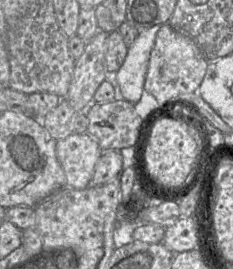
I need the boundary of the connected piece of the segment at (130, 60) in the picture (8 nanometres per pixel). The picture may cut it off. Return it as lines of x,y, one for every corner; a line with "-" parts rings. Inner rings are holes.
157,24
140,31
133,44
128,47
122,66
115,73
119,97
129,103
136,104
142,96
150,54
162,25

